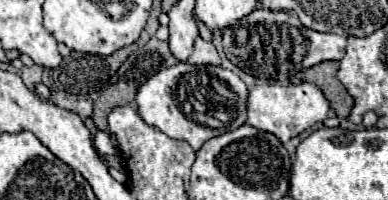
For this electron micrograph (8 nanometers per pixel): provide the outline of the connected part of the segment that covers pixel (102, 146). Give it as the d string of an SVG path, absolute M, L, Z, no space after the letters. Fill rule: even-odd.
M96 132L94 136L94 146L96 150L106 156L106 154L118 154L118 146L116 146L116 140L108 134L108 132Z

